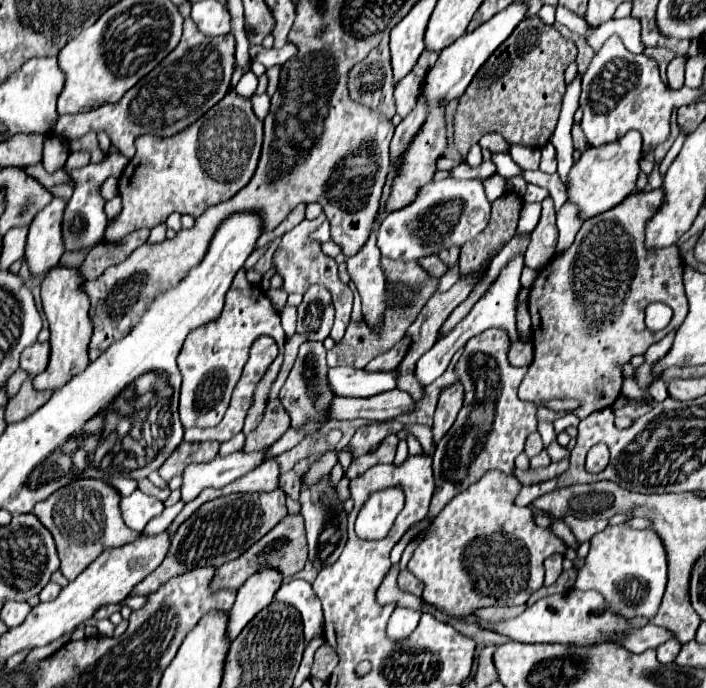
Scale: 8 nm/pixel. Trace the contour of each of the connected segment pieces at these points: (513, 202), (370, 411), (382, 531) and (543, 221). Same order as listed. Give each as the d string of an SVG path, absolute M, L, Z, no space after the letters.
M504 192L498 200L492 202L492 214L490 214L490 222L488 226L474 238L470 240L468 244L464 244L462 252L460 252L460 278L466 278L466 276L478 276L478 284L480 280L486 278L486 272L488 272L488 266L492 262L492 258L510 242L510 238L516 234L516 228L518 228L518 218L520 218L520 210L524 206L524 200L520 194L516 192Z
M398 388L380 392L370 398L342 398L336 396L330 402L326 420L346 420L346 418L374 418L374 420L392 420L402 412L410 412L414 400L408 392Z
M402 486L372 492L356 518L354 526L356 534L366 540L384 538L402 508L404 508Z
M548 196L542 200L542 216L540 216L538 226L532 232L530 246L527 247L524 254L525 266L536 271L542 270L554 256L556 240L558 240L556 210L554 210L552 198Z

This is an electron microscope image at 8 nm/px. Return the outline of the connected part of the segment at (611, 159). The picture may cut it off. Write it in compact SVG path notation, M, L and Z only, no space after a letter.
M630 130L630 132L626 132L624 138L620 138L620 142L604 144L600 148L588 148L582 152L580 160L572 166L572 170L568 174L568 186L566 186L568 202L578 206L580 220L588 220L592 216L598 216L598 214L610 210L612 206L620 204L620 200L624 200L624 196L634 192L636 178L640 172L638 160L642 158L640 148L642 148L640 134L636 130Z

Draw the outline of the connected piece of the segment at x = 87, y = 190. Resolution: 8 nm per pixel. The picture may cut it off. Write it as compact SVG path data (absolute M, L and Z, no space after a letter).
M110 154L106 156L102 162L98 164L88 164L84 168L78 170L68 170L68 174L78 182L74 188L74 196L70 198L66 210L64 210L64 220L62 220L62 240L64 240L64 250L72 252L72 250L88 250L94 248L96 244L102 242L108 218L104 212L104 198L98 194L98 186L110 178L110 176L118 176L122 174L124 166L128 164L128 160L122 154Z

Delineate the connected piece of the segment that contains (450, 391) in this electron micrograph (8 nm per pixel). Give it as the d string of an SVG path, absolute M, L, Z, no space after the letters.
M460 382L442 390L440 400L438 400L438 408L436 408L436 416L434 416L434 424L432 424L434 442L440 442L442 436L450 430L450 426L454 424L454 420L458 416L462 400L464 400L464 390L460 388Z

